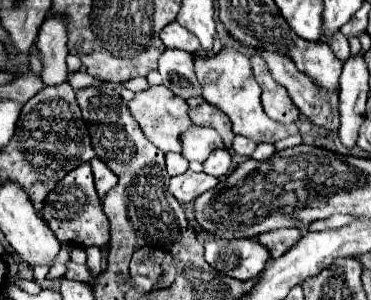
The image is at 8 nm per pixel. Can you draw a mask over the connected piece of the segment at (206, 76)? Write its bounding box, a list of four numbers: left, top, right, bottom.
[194,47,298,143]

